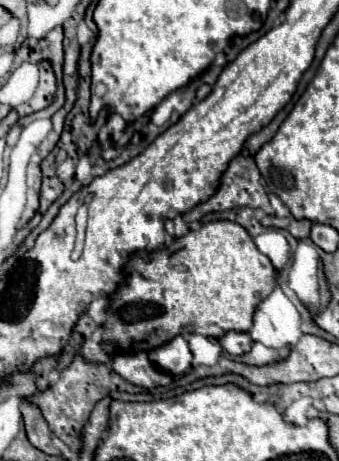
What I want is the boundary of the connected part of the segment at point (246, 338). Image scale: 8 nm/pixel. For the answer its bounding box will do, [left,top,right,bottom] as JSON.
[220,332,254,356]

